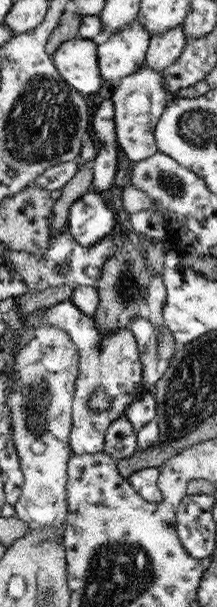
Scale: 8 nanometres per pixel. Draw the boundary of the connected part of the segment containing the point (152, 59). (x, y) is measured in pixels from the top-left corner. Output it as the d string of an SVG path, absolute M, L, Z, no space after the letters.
M183 24L163 33L150 35L150 46L146 53L145 64L163 72L163 70L179 60L187 43Z

